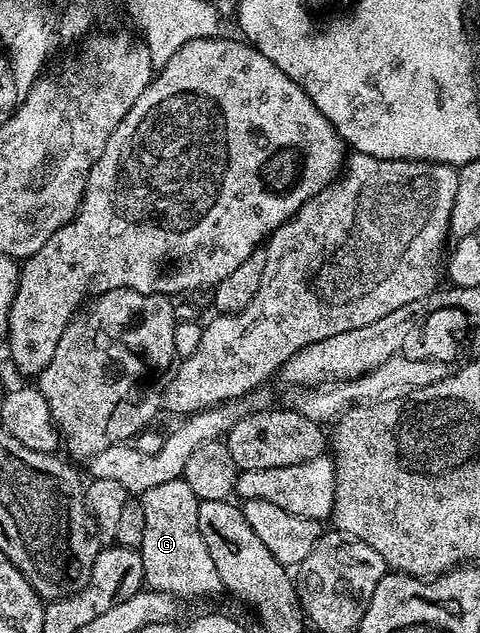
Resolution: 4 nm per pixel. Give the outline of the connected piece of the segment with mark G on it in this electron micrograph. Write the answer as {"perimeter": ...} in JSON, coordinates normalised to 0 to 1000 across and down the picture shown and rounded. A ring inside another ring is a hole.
{"perimeter":[[[383,754],[340,760],[315,773],[292,777],[298,798],[298,855],[292,861],[300,926],[313,934],[344,934],[371,949],[427,946],[463,932],[456,900],[440,886],[438,869],[415,836],[415,804],[421,790],[390,766]]]}

